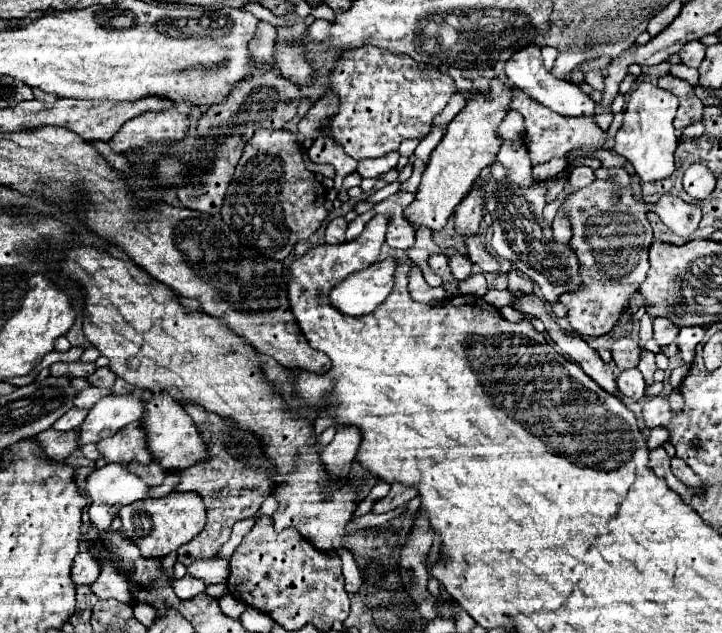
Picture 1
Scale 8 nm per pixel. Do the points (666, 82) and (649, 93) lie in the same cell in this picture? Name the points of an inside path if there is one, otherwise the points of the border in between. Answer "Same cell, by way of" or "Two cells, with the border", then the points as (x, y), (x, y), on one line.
Two cells, with the border (655, 81), (656, 85), (659, 88), (672, 92), (679, 99), (678, 111), (676, 118), (674, 119), (674, 126), (676, 130), (680, 131)

